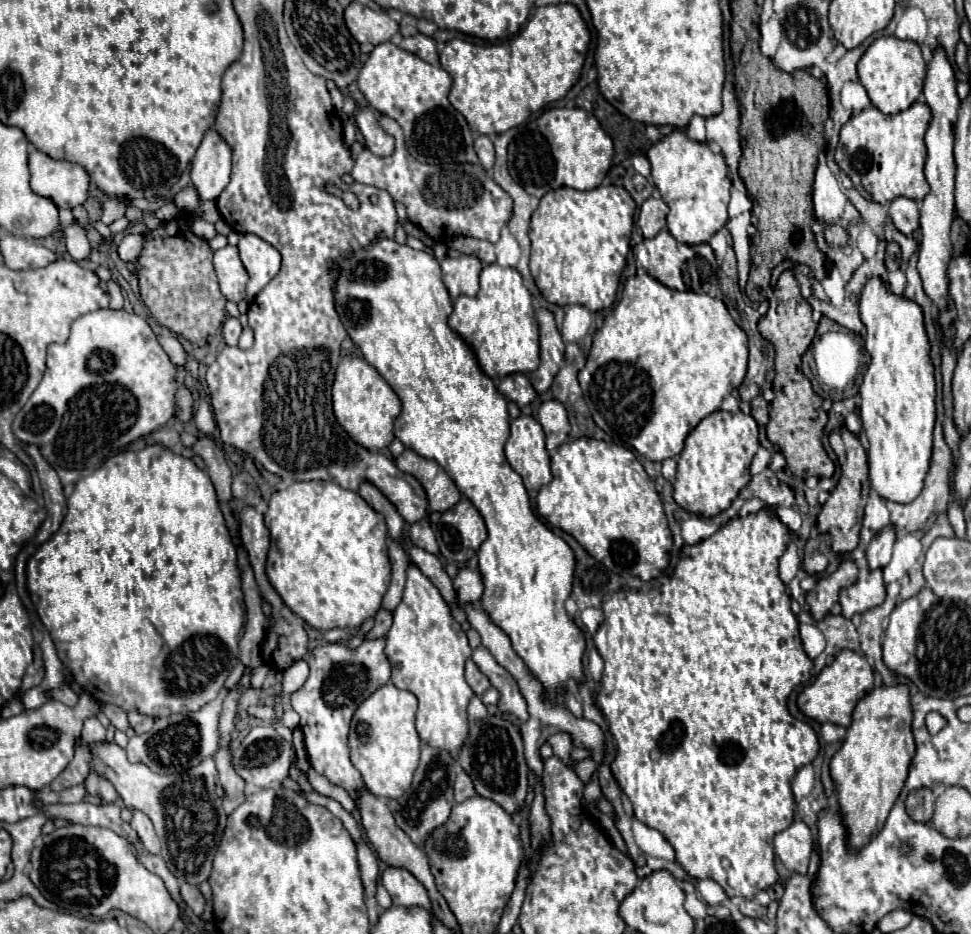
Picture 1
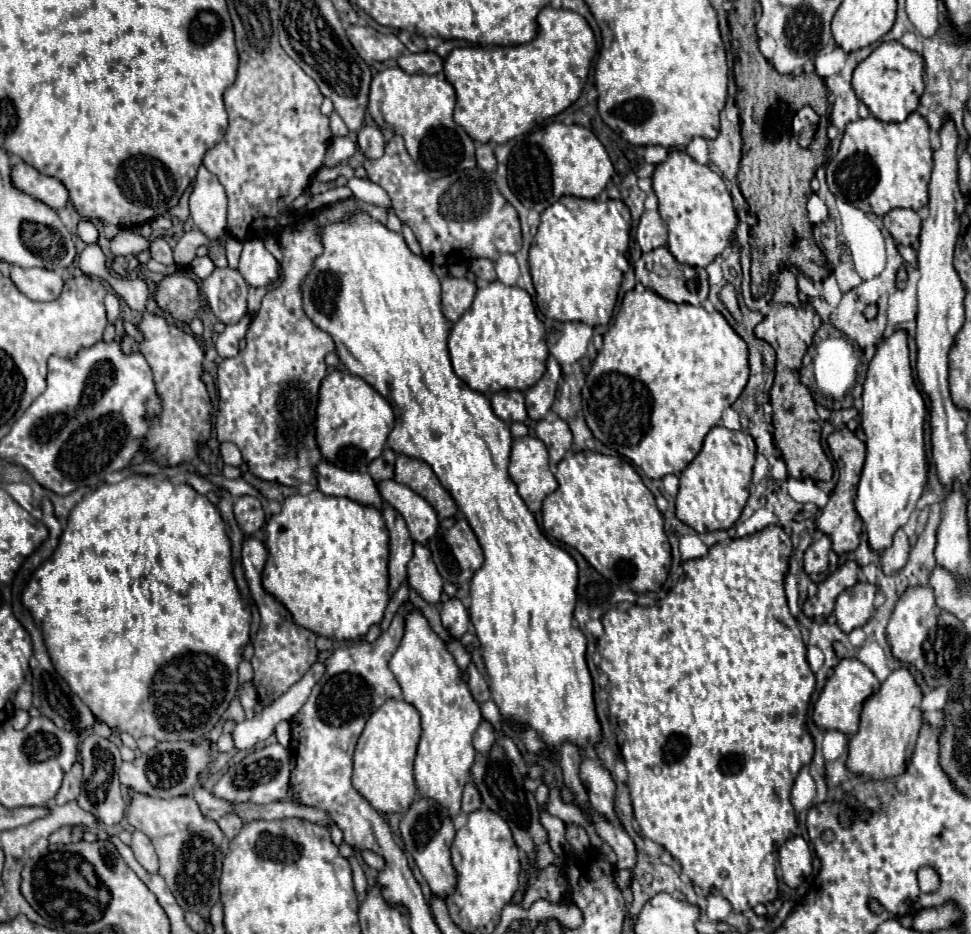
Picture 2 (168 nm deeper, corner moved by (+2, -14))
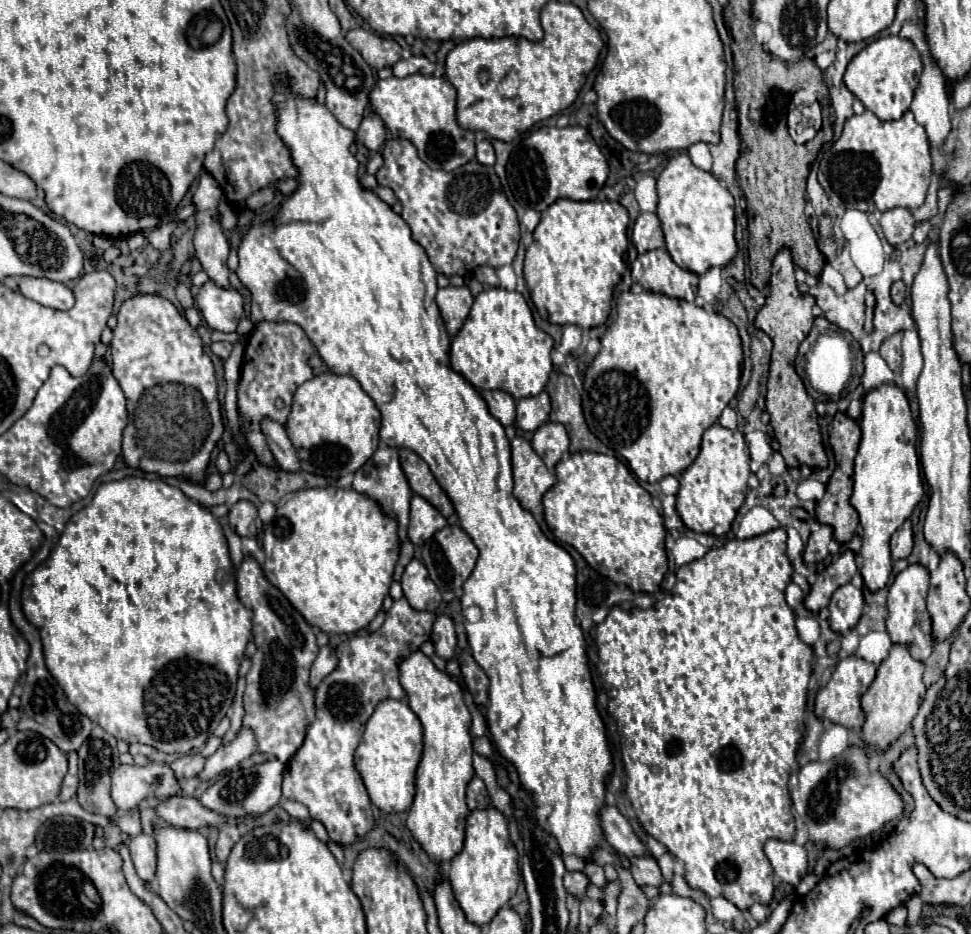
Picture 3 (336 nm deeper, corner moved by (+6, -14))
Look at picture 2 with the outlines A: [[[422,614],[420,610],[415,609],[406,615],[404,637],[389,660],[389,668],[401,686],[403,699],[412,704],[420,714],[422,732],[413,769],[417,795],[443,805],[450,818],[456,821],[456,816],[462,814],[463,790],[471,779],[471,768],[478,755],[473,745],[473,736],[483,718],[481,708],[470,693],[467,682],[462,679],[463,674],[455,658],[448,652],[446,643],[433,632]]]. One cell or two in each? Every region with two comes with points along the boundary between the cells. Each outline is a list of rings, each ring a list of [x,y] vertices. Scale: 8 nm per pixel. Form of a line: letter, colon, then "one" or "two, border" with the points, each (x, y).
A: one

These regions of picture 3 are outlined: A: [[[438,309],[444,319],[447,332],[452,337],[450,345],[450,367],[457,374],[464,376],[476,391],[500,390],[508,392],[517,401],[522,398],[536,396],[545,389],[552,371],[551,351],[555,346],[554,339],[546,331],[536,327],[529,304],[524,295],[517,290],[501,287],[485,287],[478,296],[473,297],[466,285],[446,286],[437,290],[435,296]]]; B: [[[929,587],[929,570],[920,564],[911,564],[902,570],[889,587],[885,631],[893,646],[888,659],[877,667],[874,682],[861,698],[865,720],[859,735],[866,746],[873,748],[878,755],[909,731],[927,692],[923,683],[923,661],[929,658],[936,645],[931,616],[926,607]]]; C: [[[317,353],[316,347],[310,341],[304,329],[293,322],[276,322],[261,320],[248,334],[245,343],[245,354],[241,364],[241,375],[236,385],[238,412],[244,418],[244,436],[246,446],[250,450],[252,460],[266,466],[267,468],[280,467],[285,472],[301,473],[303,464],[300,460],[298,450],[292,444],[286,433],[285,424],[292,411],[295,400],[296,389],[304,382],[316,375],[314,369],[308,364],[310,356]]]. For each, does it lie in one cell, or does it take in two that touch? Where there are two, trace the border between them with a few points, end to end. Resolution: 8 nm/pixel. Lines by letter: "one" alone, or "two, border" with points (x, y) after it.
A: two, border (474, 297), (467, 316), (452, 337)
B: two, border (893, 644), (900, 643), (915, 659), (922, 662)
C: two, border (284, 426), (268, 417), (261, 422), (261, 429), (265, 435), (267, 445), (278, 465)

